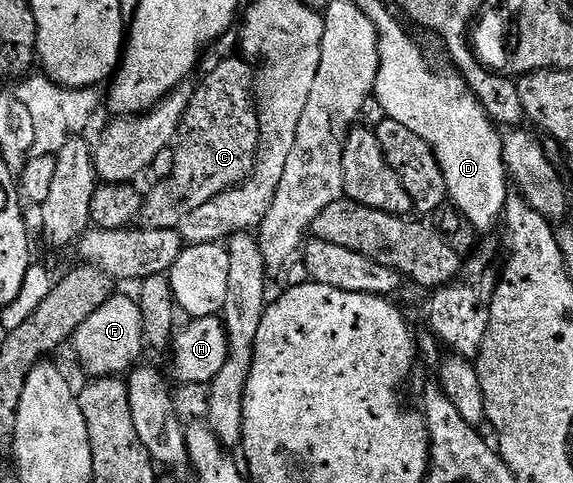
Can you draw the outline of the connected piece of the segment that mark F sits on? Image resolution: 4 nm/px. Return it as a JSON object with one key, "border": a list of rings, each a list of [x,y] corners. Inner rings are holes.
{"border":[[[113,294],[92,314],[86,322],[76,330],[73,337],[75,356],[79,364],[88,372],[88,377],[102,378],[104,376],[122,377],[130,373],[140,363],[139,355],[145,349],[143,339],[143,323],[138,299]]]}

